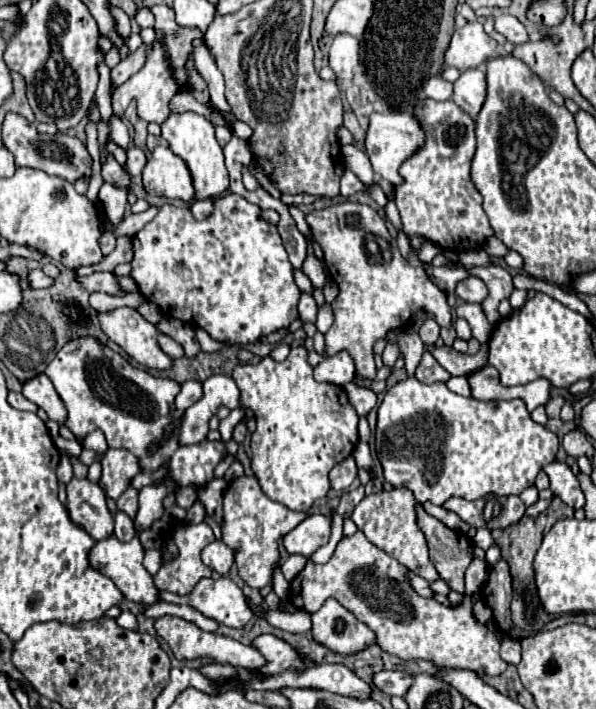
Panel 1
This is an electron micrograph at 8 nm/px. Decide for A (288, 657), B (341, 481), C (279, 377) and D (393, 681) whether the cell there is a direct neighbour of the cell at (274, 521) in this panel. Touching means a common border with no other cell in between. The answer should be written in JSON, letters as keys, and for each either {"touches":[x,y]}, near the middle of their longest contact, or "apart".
{"A":"apart","B":"apart","C":{"touches":[275,500]},"D":"apart"}

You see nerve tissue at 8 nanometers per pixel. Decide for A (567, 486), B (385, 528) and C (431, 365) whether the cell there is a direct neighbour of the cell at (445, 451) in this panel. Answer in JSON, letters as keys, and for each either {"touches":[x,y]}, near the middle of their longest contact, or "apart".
{"A":{"touches":[548,463]},"B":{"touches":[409,490]},"C":{"touches":[429,382]}}

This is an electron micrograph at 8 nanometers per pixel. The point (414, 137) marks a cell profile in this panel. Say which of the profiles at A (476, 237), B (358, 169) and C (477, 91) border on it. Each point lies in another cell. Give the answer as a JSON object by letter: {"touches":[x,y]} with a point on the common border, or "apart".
{"A":{"touches":[416,152]},"B":{"touches":[371,164]},"C":"apart"}

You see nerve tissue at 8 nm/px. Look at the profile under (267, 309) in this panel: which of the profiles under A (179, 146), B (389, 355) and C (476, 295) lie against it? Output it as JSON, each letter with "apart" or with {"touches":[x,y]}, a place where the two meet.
{"A":{"touches":[221,194]},"B":"apart","C":"apart"}

